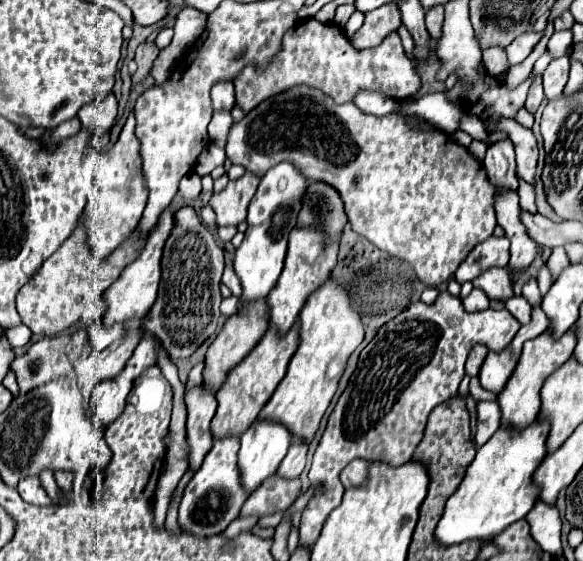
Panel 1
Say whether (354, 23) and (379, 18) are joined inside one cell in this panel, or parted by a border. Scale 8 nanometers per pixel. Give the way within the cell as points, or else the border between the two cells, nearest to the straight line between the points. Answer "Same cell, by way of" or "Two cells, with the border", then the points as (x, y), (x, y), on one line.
Two cells, with the border (350, 40), (355, 35), (355, 32), (357, 32), (357, 30), (359, 30), (359, 28), (363, 26), (363, 22), (365, 21), (365, 13)

